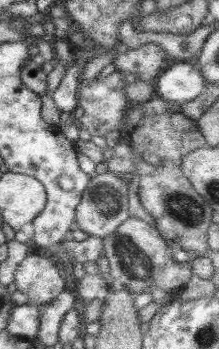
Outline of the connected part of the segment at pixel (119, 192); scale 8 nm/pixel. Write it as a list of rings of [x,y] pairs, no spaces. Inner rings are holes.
[[[108,171],[92,177],[75,210],[75,228],[87,232],[91,237],[101,239],[109,234],[114,234],[118,226],[129,217],[127,194],[128,184],[124,183],[122,176],[114,175]]]

